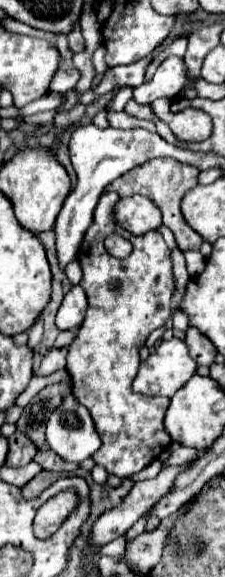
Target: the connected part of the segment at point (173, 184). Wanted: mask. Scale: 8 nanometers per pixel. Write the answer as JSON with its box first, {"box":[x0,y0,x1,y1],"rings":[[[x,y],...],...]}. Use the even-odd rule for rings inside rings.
{"box":[108,158,202,252],"rings":[[[156,158],[156,160],[148,160],[148,164],[142,164],[140,168],[134,168],[132,172],[126,172],[124,176],[116,178],[108,188],[108,190],[114,190],[118,192],[122,198],[126,196],[132,196],[132,194],[142,194],[146,198],[150,198],[162,212],[162,220],[164,220],[164,226],[168,226],[176,238],[176,244],[182,252],[188,252],[188,250],[200,250],[202,246],[202,238],[184,222],[182,218],[182,212],[180,212],[180,200],[184,196],[186,190],[194,188],[198,184],[198,168],[190,166],[190,164],[182,164],[182,162],[174,162],[172,158]]]}

